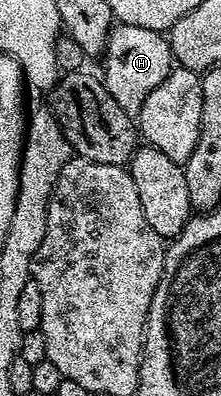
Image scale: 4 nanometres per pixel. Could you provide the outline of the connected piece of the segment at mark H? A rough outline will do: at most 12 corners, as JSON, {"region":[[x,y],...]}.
{"region":[[111,29],[100,77],[132,116],[176,65],[169,37]]}

